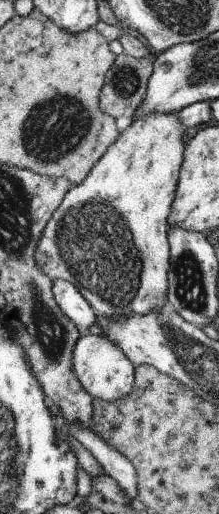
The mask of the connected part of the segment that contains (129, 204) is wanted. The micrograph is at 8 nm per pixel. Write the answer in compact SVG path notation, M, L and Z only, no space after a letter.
M177 113L170 114L151 114L134 120L133 123L118 137L118 140L106 151L106 154L96 163L96 166L90 171L90 174L84 179L83 183L72 186L64 197L60 206L54 211L52 217L42 231L38 241L34 258L37 269L44 273L50 280L65 280L72 283L86 302L93 308L93 311L105 319L114 320L117 315L122 318L128 318L129 315L139 314L144 316L151 312L160 312L168 306L169 289L169 270L170 270L170 245L168 242L168 217L171 213L171 206L175 199L177 184L179 181L179 172L183 163L183 152L185 143L182 137L185 134L184 127L177 119Z

